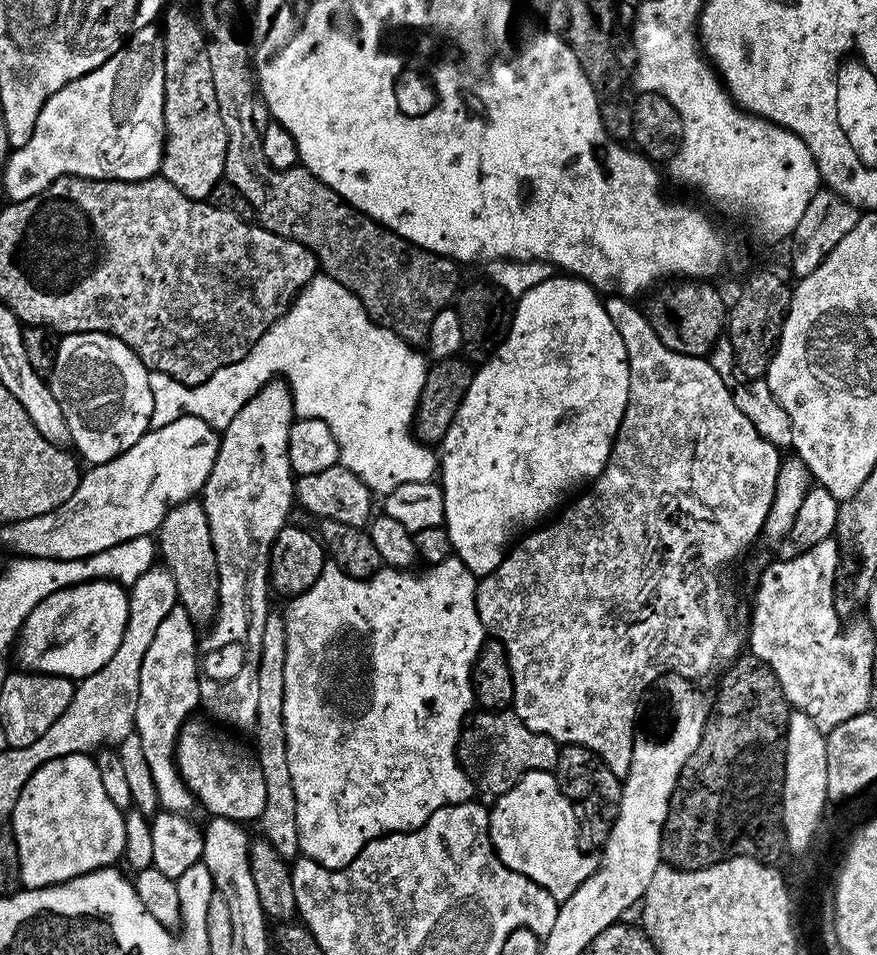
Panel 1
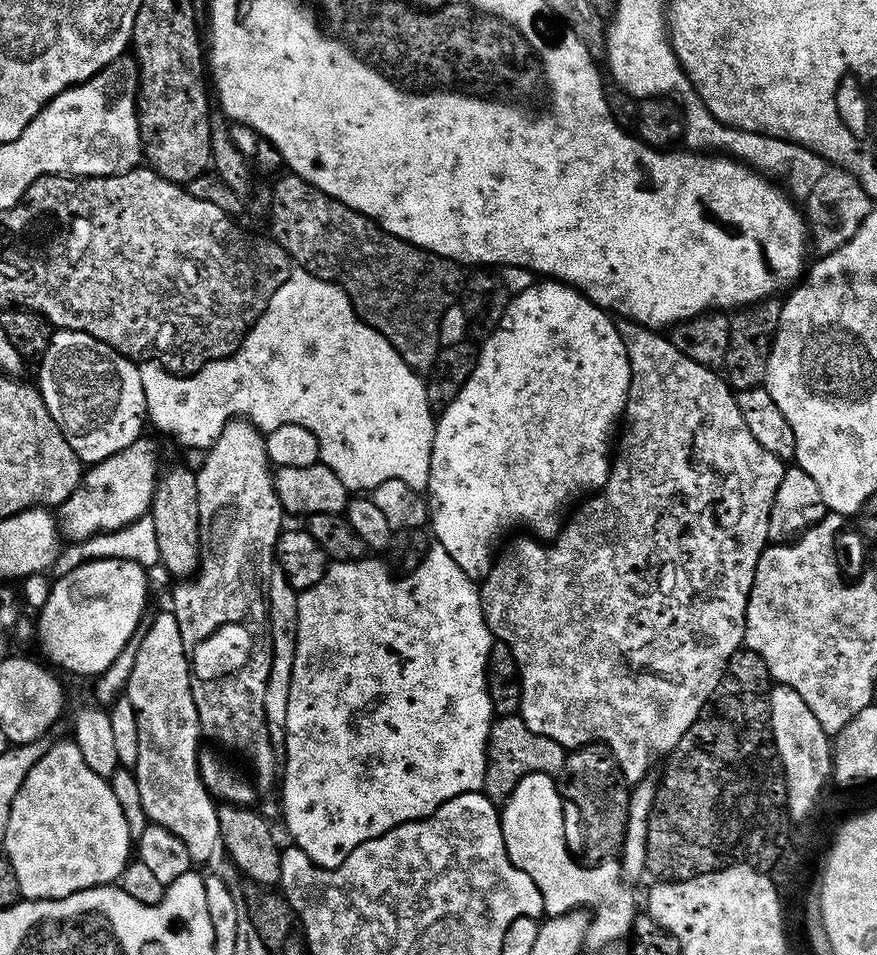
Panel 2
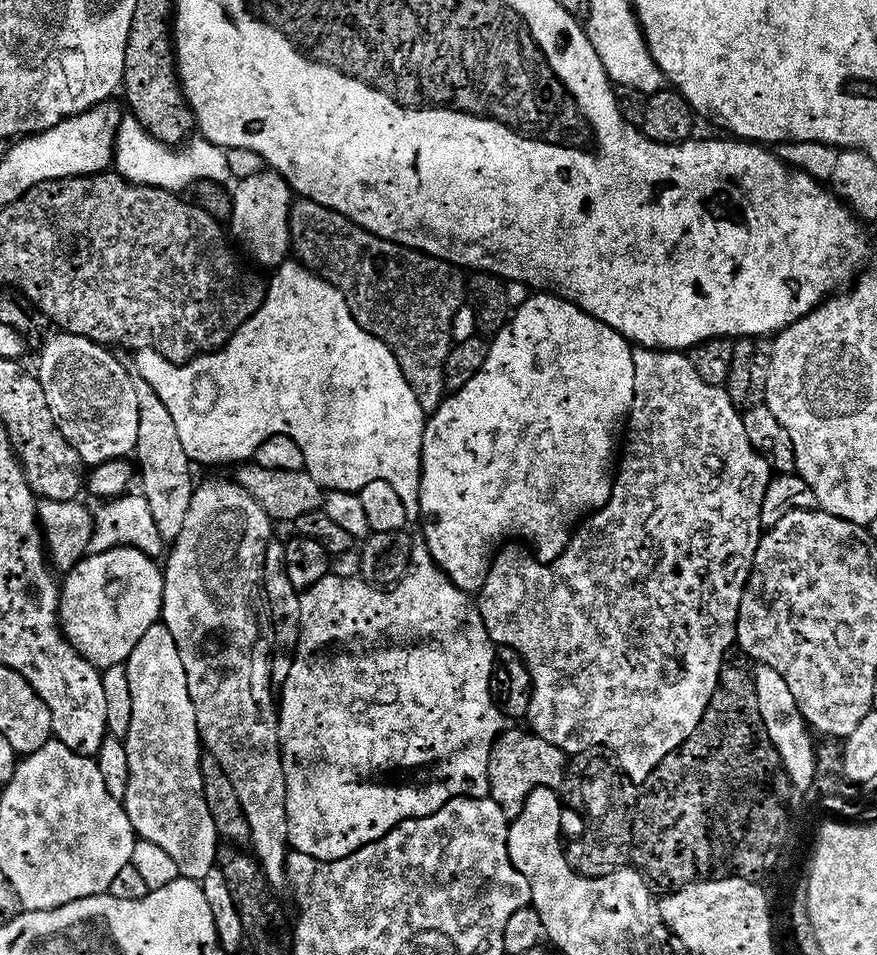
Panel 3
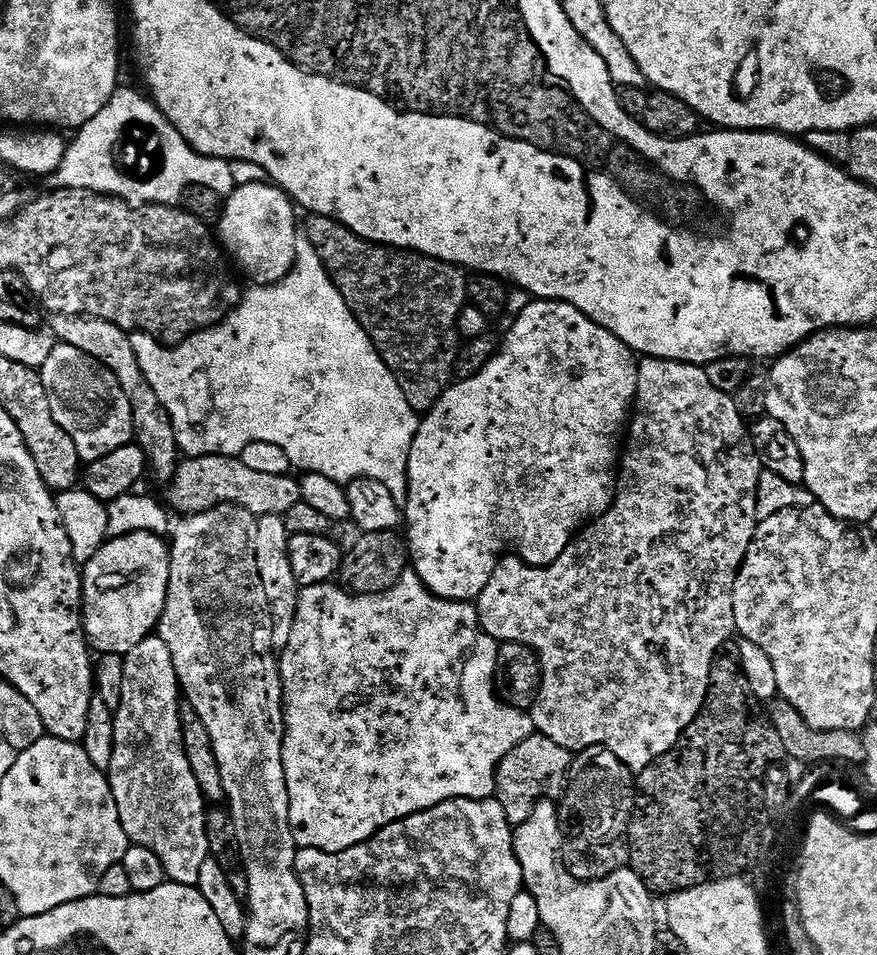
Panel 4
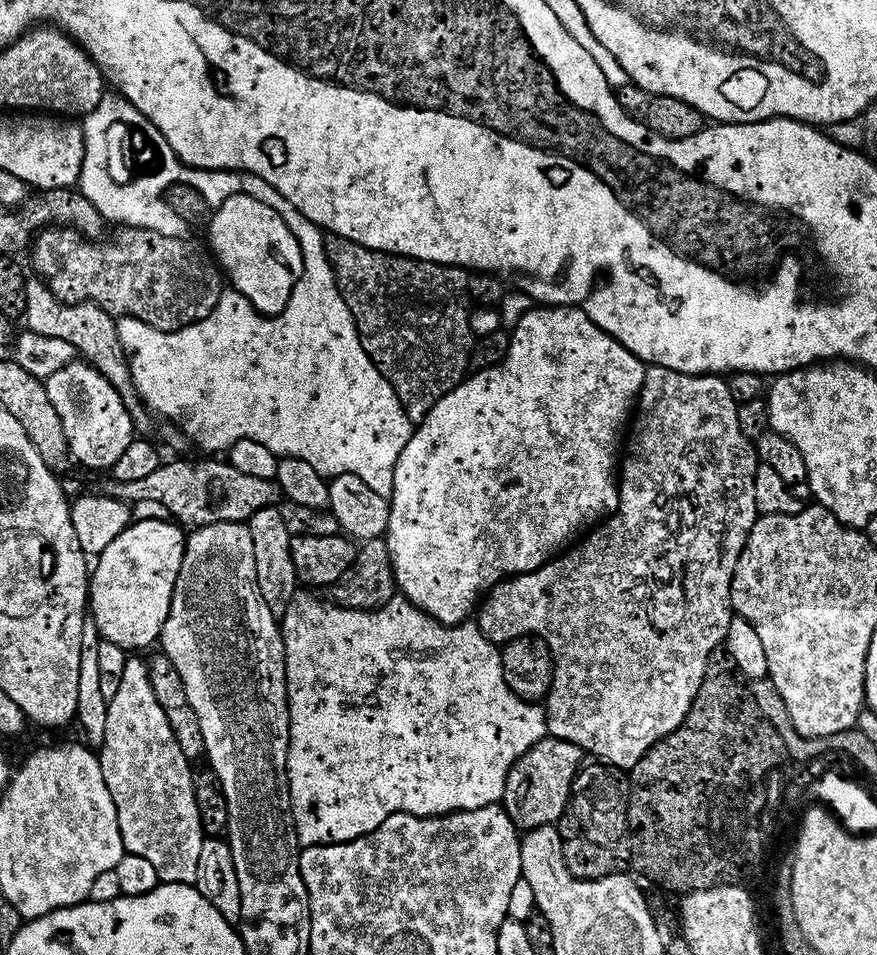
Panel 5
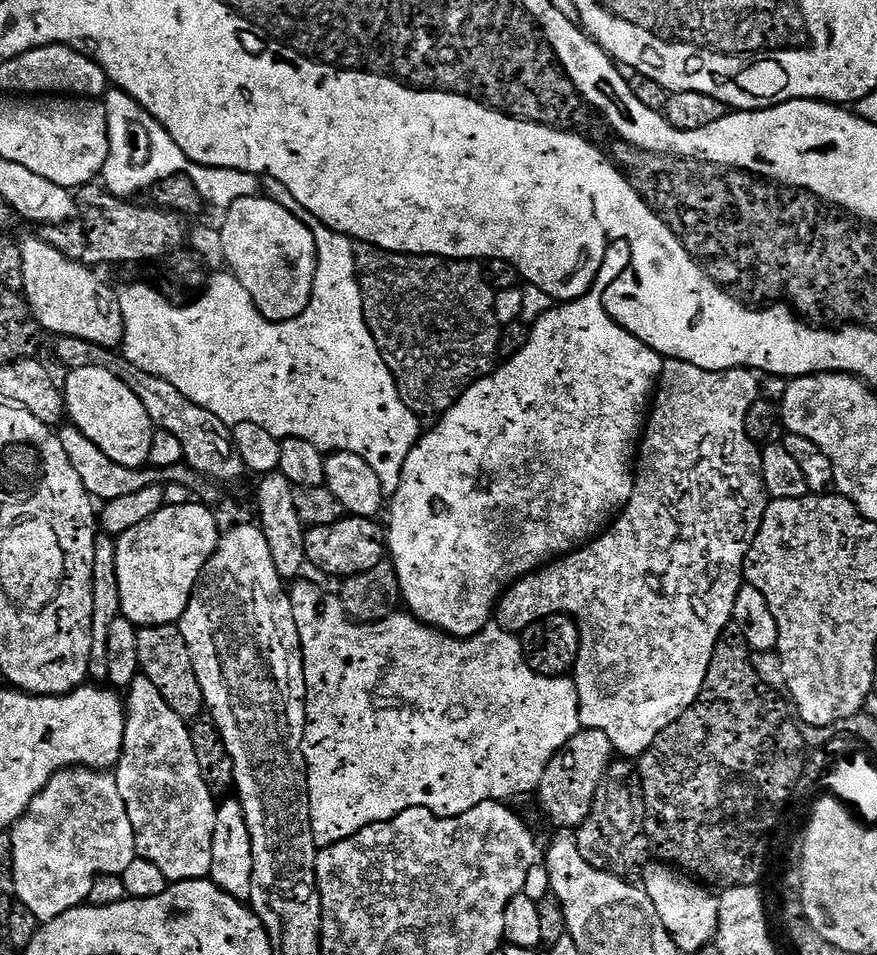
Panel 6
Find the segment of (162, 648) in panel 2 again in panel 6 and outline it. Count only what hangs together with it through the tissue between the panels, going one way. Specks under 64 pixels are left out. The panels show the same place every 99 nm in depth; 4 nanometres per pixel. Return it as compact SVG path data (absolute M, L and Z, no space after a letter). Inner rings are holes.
M136 674L130 683L125 699L125 722L123 750L117 761L116 794L124 806L122 846L132 850L137 859L145 860L173 883L188 882L196 877L194 866L198 857L203 857L204 845L209 841L215 824L216 799L206 792L205 771L191 766L195 761L193 733L187 723L174 712L163 707L160 692L144 674Z

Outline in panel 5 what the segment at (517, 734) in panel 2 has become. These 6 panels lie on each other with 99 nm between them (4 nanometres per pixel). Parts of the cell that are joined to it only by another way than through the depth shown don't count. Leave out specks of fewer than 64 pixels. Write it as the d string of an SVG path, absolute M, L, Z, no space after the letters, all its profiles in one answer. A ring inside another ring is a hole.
M546 738L534 746L518 761L510 770L510 778L506 782L502 806L508 811L508 817L514 822L514 826L521 833L527 834L539 828L550 828L559 825L560 819L565 819L572 802L572 787L576 781L576 775L585 767L586 754L578 746L574 746L565 740Z

